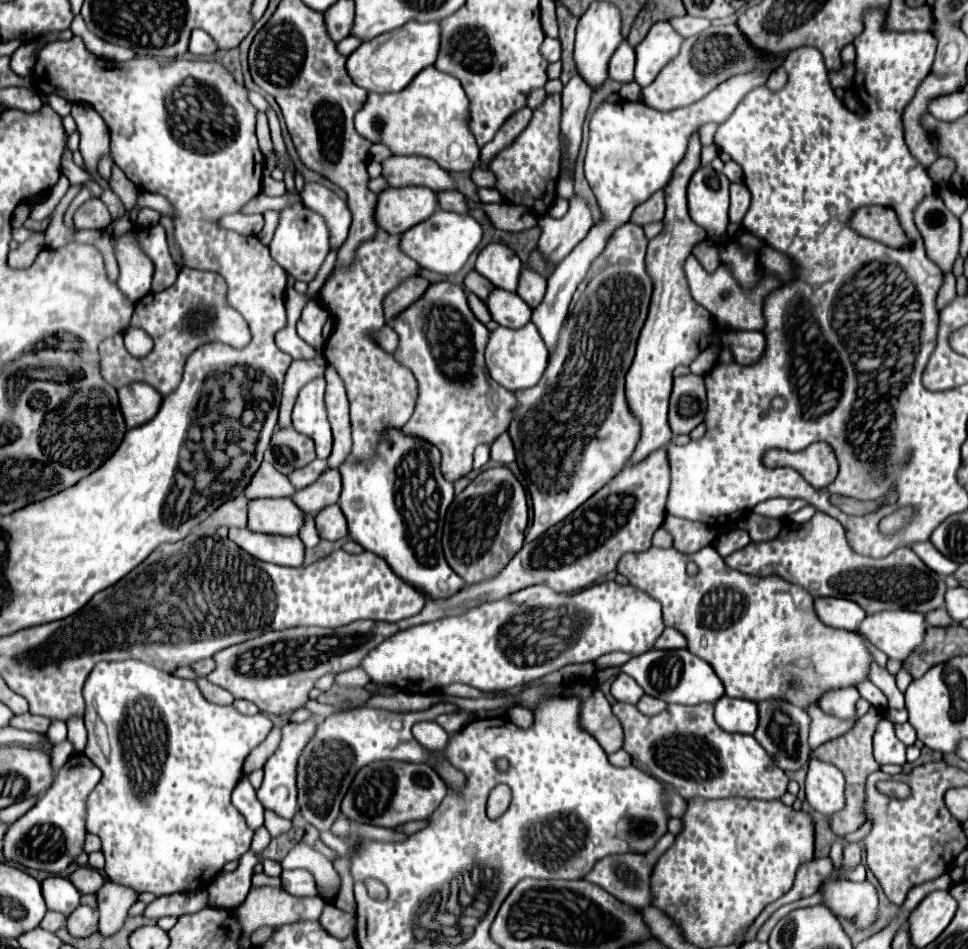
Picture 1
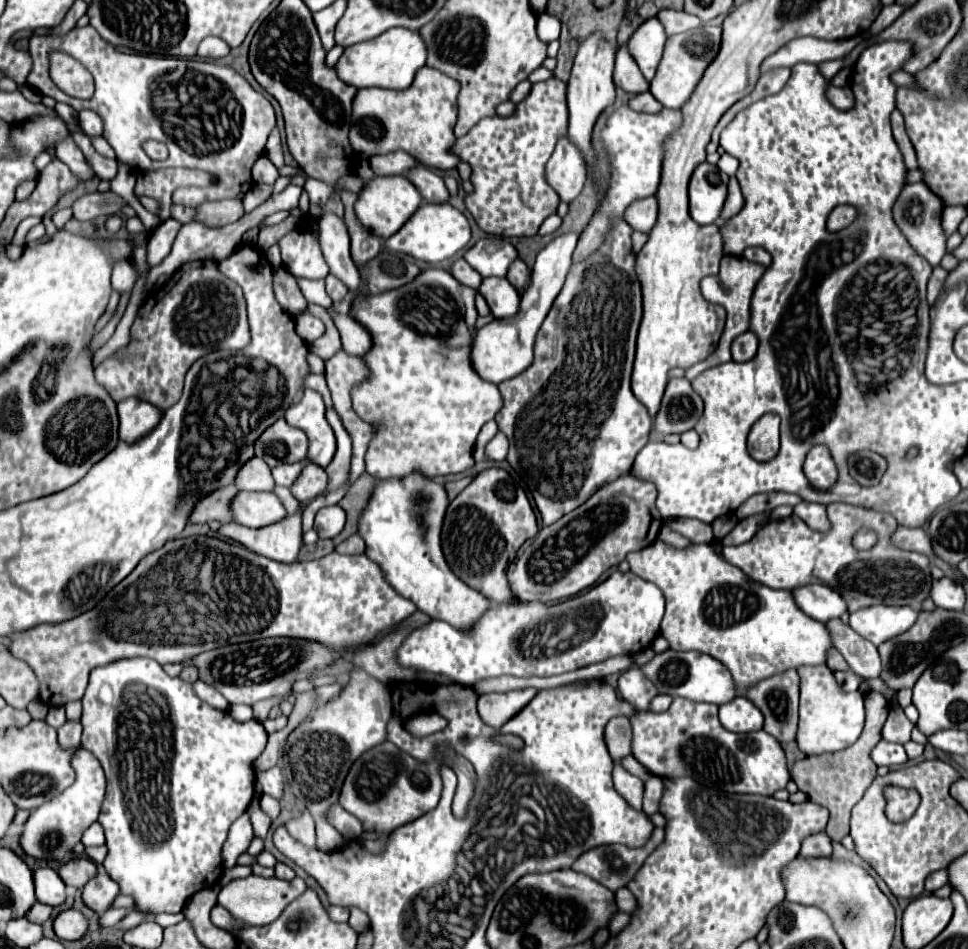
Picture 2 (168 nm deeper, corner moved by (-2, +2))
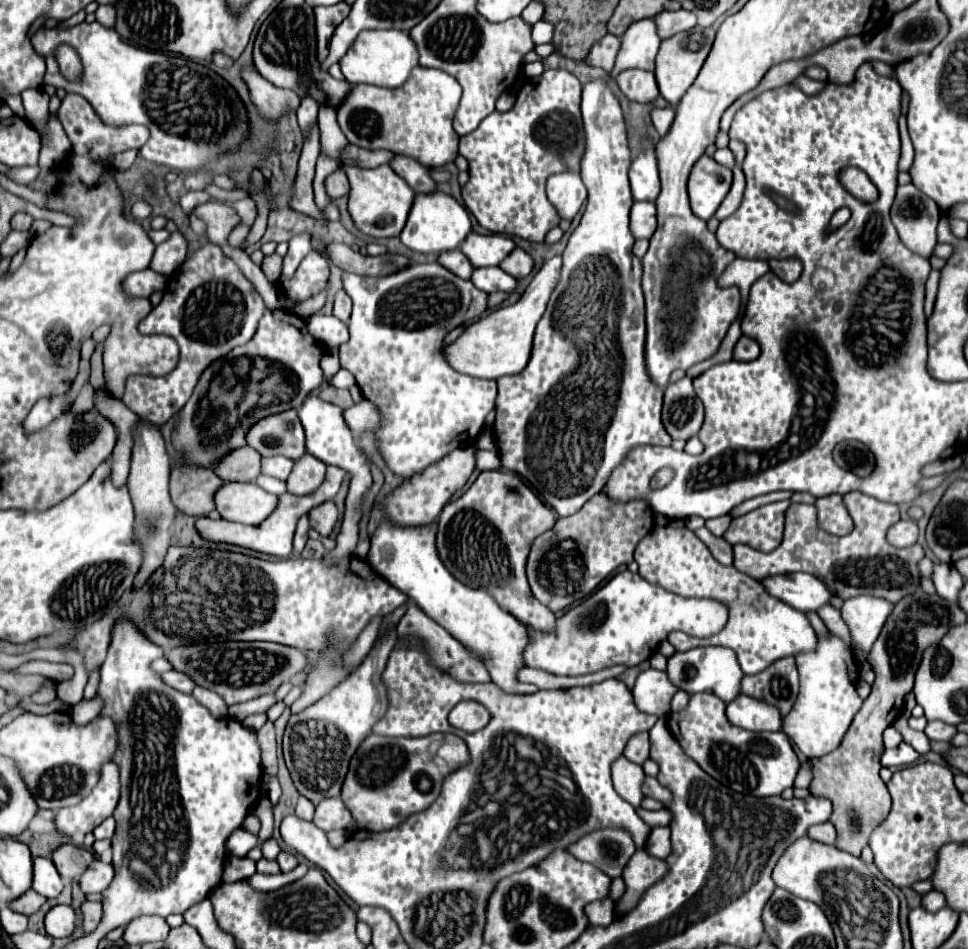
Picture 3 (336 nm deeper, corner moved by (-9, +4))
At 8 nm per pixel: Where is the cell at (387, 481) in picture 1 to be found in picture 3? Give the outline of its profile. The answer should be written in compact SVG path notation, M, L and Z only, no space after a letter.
M383 521L371 537L367 561L377 575L405 593L459 643L463 643L471 651L477 651L483 657L493 683L497 683L503 691L535 693L537 687L521 683L517 679L519 669L525 667L523 651L529 645L527 627L519 623L511 613L503 611L497 603L493 603L493 599L485 591L465 587L457 579L453 579L453 575L445 569L437 555L435 533L435 523L427 527L393 527Z

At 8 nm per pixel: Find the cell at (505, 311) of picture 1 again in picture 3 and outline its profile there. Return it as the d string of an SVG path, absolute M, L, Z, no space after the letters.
M485 267L485 269L475 269L471 275L471 283L479 287L485 293L493 291L515 291L515 279L501 271L499 267Z

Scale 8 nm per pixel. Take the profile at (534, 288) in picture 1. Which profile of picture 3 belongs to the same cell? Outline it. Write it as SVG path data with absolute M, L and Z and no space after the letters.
M515 247L515 249L509 253L509 257L505 257L505 259L501 261L501 269L503 269L505 273L513 275L515 279L527 277L527 275L531 273L531 269L533 269L533 259L531 259L531 255L525 253L521 247Z

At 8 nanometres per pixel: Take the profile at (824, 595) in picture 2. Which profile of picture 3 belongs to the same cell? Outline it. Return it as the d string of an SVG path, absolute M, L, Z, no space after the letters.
M809 573L793 575L771 575L771 579L761 579L769 595L781 599L797 611L817 611L831 599L829 589Z

